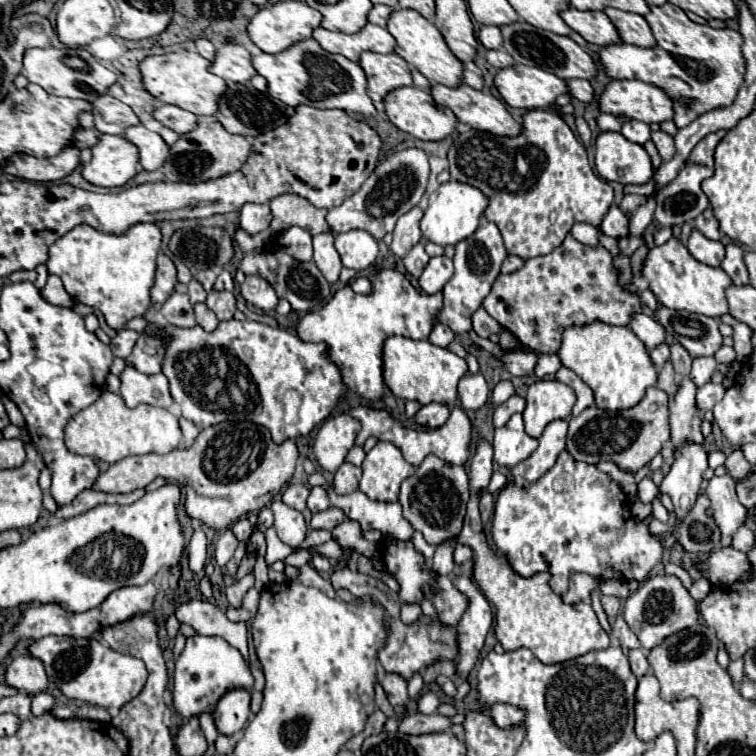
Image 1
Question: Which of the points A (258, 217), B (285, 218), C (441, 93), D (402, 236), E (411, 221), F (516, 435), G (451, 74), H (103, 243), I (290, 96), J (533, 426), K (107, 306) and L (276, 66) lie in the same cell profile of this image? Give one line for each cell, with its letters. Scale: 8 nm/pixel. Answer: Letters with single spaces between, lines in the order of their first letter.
A
B
C
D E
F
G
H K
I L
J

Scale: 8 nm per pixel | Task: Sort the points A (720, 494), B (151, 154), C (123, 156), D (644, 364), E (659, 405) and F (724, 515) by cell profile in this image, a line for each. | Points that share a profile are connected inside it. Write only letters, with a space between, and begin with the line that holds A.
A F
B
C
D
E

